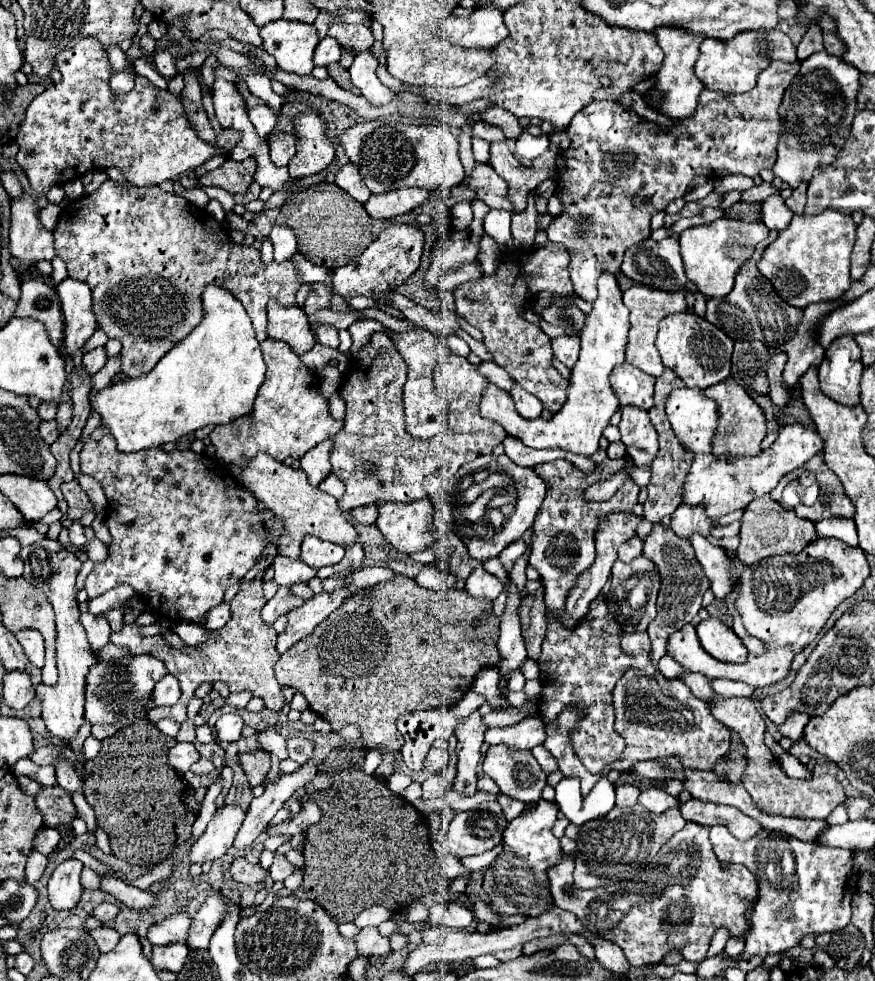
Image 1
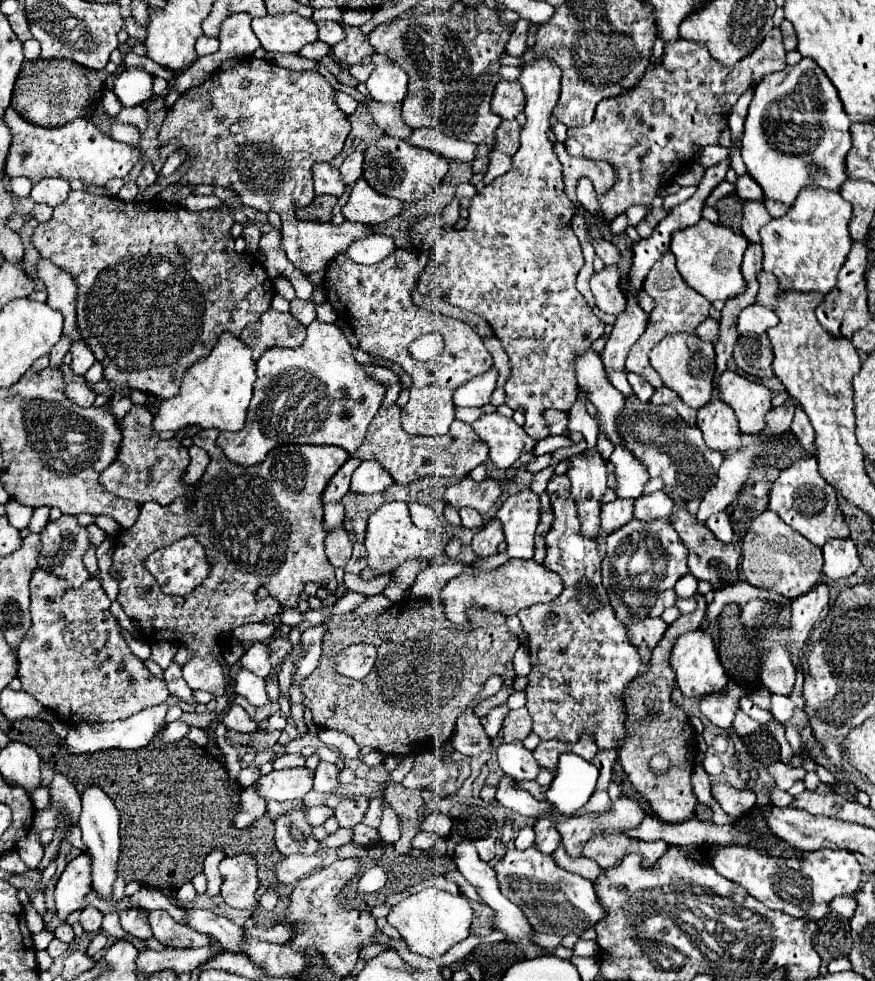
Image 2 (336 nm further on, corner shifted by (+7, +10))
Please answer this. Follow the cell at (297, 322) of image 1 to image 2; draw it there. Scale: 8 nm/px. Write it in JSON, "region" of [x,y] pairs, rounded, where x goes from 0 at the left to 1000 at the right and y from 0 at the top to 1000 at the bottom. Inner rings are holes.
{"region":[[[312,314],[298,320],[298,326],[291,330],[285,330],[273,347],[280,349],[287,359],[289,367],[294,369],[303,357],[314,355],[314,353],[344,353],[349,349],[349,332],[344,332],[333,320],[321,320]]]}

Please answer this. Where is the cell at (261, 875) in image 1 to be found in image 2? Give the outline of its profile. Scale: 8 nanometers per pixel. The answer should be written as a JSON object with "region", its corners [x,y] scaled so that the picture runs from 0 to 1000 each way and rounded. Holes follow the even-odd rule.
{"region":[[[335,871],[328,873],[323,879],[317,881],[317,895],[323,901],[335,901],[339,897],[344,897],[346,893],[355,891],[358,887],[362,887],[367,883],[367,873],[344,873],[344,871]]]}

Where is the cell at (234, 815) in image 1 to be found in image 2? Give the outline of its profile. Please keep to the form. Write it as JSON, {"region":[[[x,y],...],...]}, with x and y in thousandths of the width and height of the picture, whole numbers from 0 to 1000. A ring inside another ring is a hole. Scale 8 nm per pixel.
{"region":[[[351,781],[330,783],[298,791],[291,803],[303,815],[344,815],[358,803],[358,793],[360,787],[355,787]]]}

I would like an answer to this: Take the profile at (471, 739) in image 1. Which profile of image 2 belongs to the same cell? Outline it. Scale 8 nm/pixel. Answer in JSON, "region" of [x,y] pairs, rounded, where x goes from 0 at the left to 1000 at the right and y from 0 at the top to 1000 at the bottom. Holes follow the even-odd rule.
{"region":[[[577,718],[561,722],[561,724],[559,724],[559,728],[550,732],[550,738],[552,738],[554,746],[557,746],[557,748],[566,748],[566,750],[568,750],[568,746],[573,744],[573,736],[575,736],[575,732],[577,732],[577,728],[579,728],[579,726],[582,726],[582,722],[579,722]]]}

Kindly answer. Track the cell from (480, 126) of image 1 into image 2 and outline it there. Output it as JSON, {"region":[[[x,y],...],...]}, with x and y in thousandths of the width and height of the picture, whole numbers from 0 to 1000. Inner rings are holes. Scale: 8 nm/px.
{"region":[[[570,82],[561,102],[561,110],[575,122],[586,122],[600,110],[600,96],[591,82]]]}

